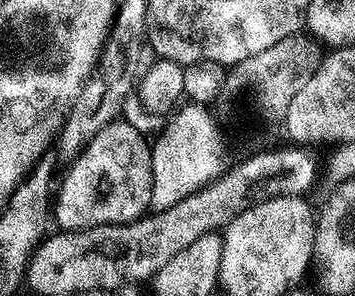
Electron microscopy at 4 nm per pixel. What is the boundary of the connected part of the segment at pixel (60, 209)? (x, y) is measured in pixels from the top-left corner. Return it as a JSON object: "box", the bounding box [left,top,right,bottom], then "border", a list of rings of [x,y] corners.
{"box":[51,118,153,232],"border":[[[124,118],[103,126],[103,130],[99,130],[88,147],[66,167],[69,169],[66,170],[65,177],[62,180],[60,177],[59,187],[51,204],[51,216],[56,227],[66,232],[78,232],[81,228],[94,228],[104,224],[129,224],[146,215],[150,211],[153,185],[152,157],[153,149],[147,136],[135,130]]]}

